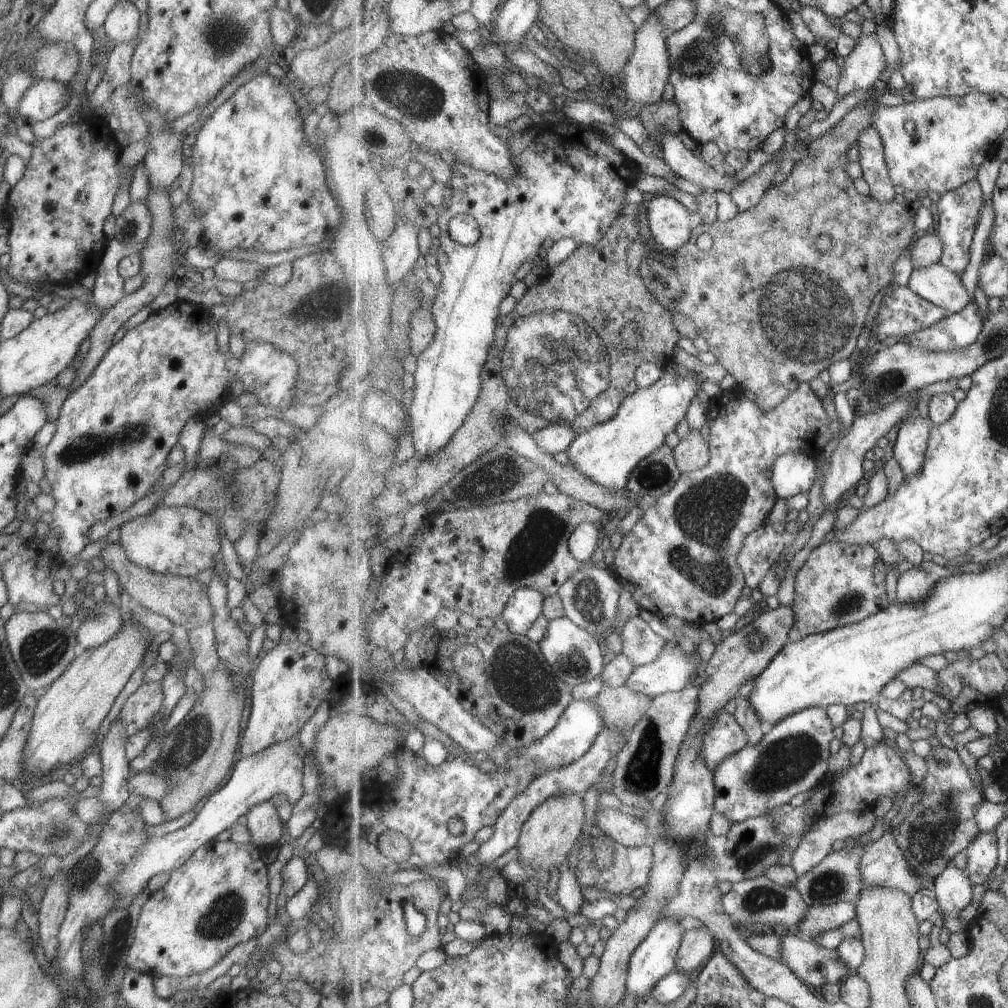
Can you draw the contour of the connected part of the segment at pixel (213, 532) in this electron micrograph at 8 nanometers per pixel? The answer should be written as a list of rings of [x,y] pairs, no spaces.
[[[162,506],[122,524],[120,543],[129,560],[144,569],[170,576],[196,577],[202,570],[213,569],[222,559],[217,523],[208,512],[198,508]]]

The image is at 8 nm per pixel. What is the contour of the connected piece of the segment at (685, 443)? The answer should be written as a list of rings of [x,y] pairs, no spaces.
[[[694,429],[690,430],[686,438],[681,439],[675,453],[683,474],[706,468],[713,455],[711,441],[708,442],[702,432]]]

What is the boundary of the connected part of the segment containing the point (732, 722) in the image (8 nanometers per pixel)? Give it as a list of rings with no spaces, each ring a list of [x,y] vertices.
[[[720,712],[720,716],[714,718],[710,732],[706,734],[704,760],[716,774],[724,760],[728,760],[732,754],[738,754],[751,740],[752,736],[735,714]]]

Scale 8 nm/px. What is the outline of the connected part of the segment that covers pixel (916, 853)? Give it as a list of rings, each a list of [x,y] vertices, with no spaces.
[[[941,744],[933,748],[926,761],[928,773],[921,782],[926,796],[923,802],[912,808],[910,816],[892,831],[907,858],[923,873],[922,877],[937,879],[952,864],[956,854],[972,846],[983,832],[978,813],[987,800],[984,785],[974,782],[958,750]]]

